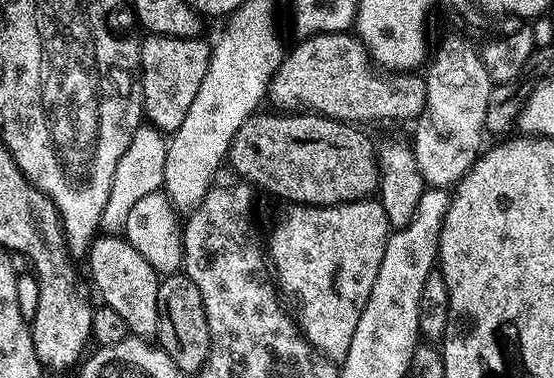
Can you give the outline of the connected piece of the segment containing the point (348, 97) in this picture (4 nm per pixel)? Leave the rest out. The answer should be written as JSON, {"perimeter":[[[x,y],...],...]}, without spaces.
{"perimeter":[[[350,31],[326,32],[320,36],[308,36],[298,41],[295,49],[284,55],[281,66],[271,79],[269,104],[275,110],[287,114],[313,112],[317,116],[328,116],[330,120],[342,120],[344,124],[367,126],[370,120],[409,120],[415,122],[422,114],[426,100],[424,81],[415,74],[403,70],[384,70],[371,57],[371,51],[358,35]]]}

